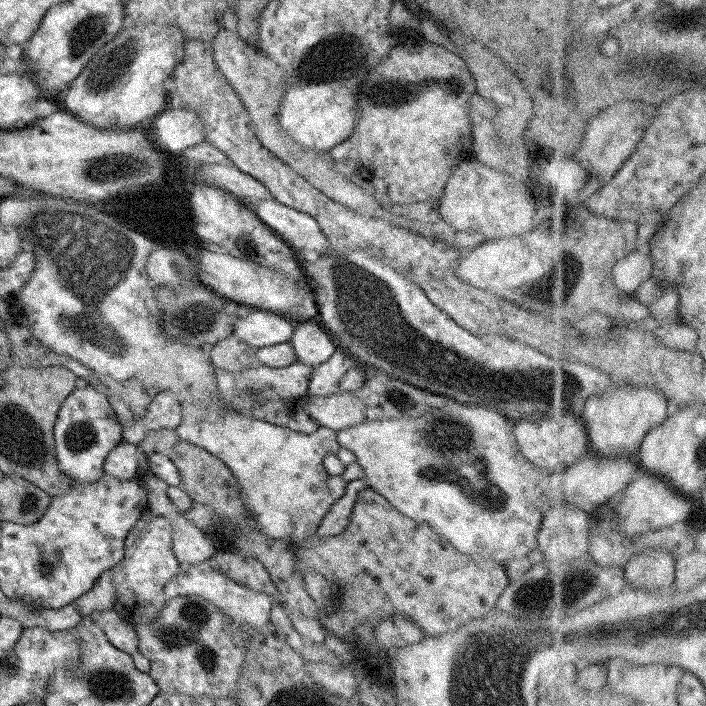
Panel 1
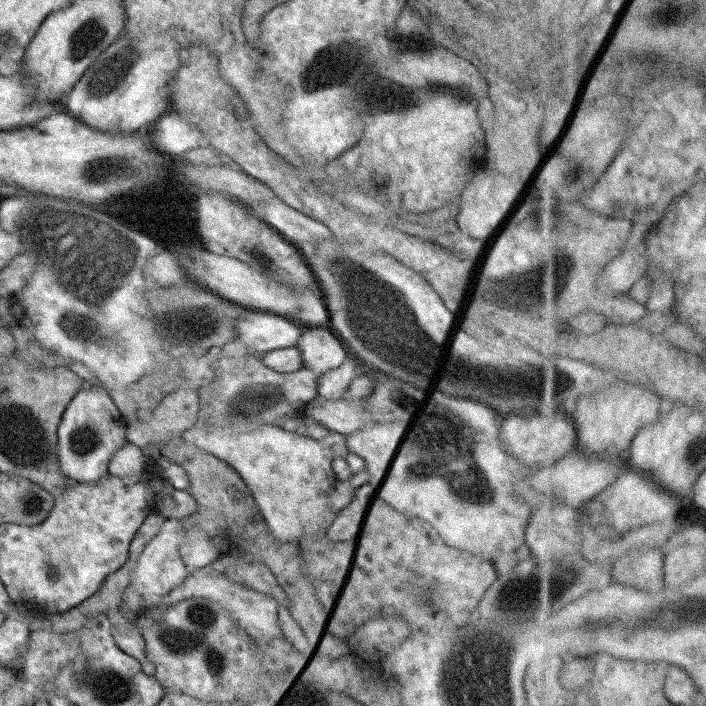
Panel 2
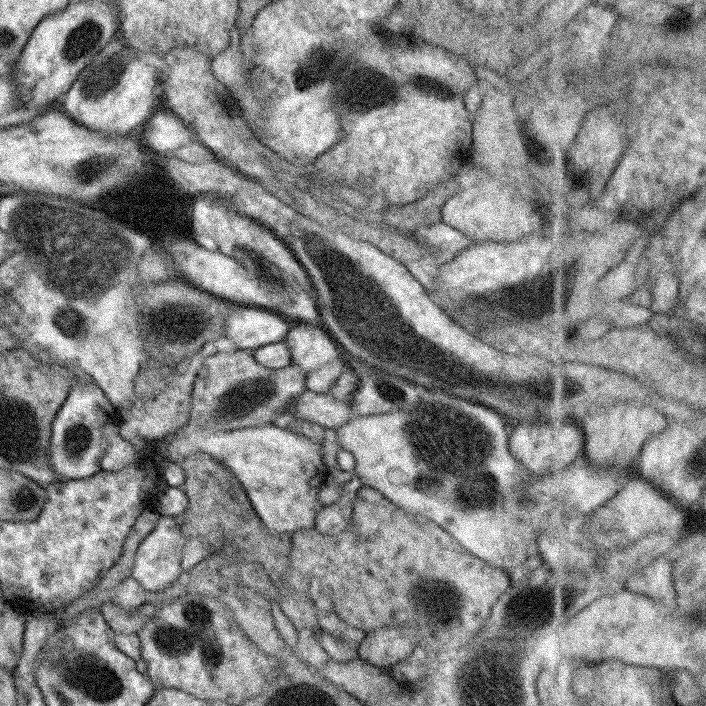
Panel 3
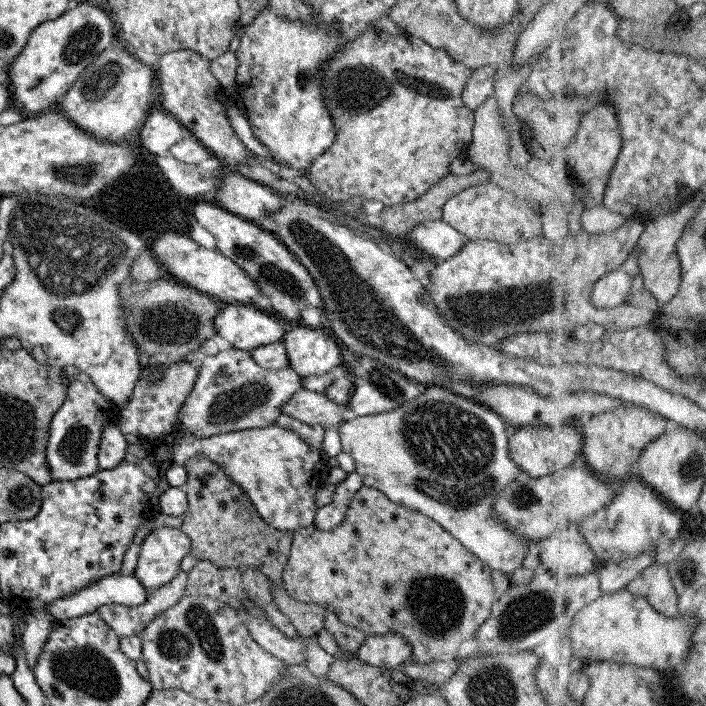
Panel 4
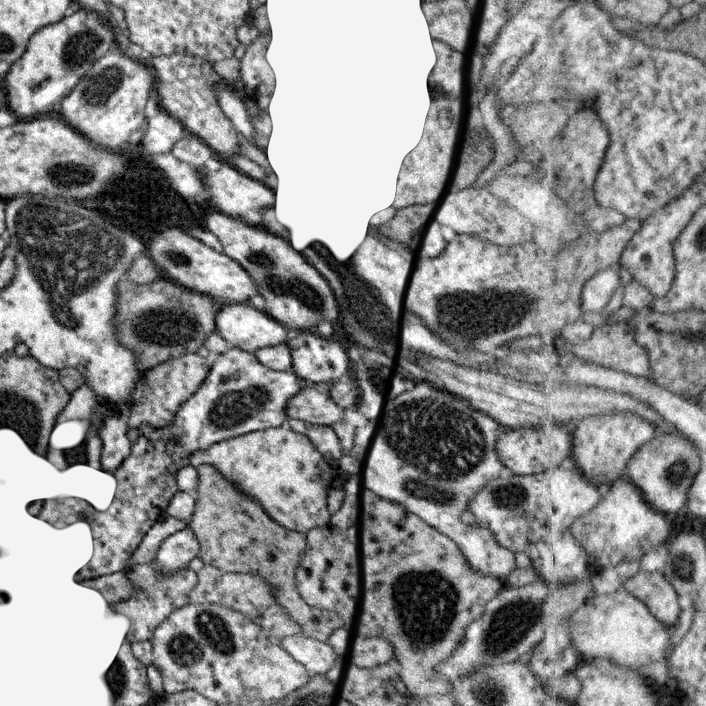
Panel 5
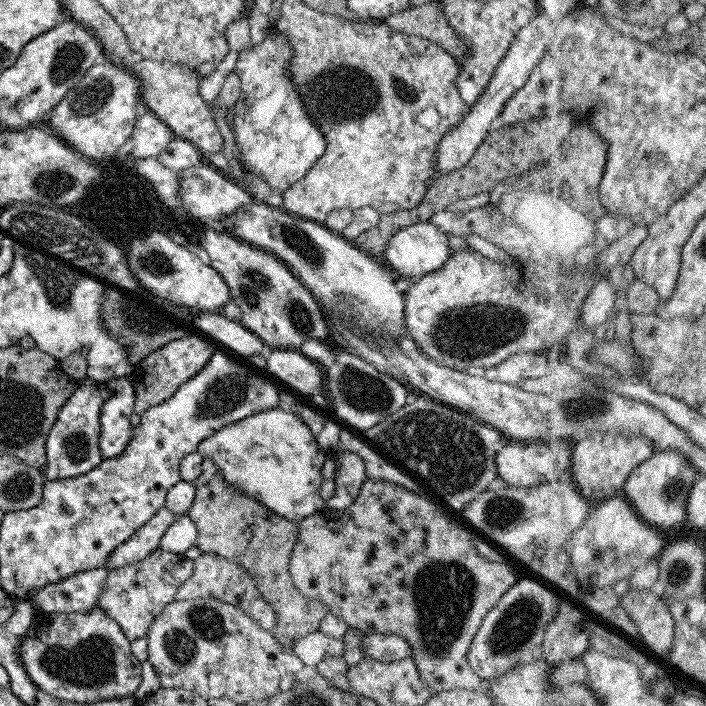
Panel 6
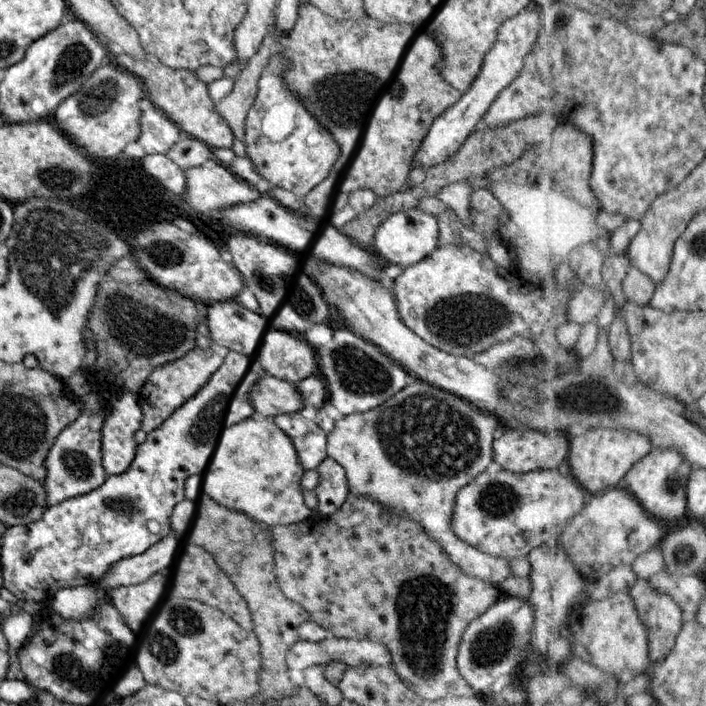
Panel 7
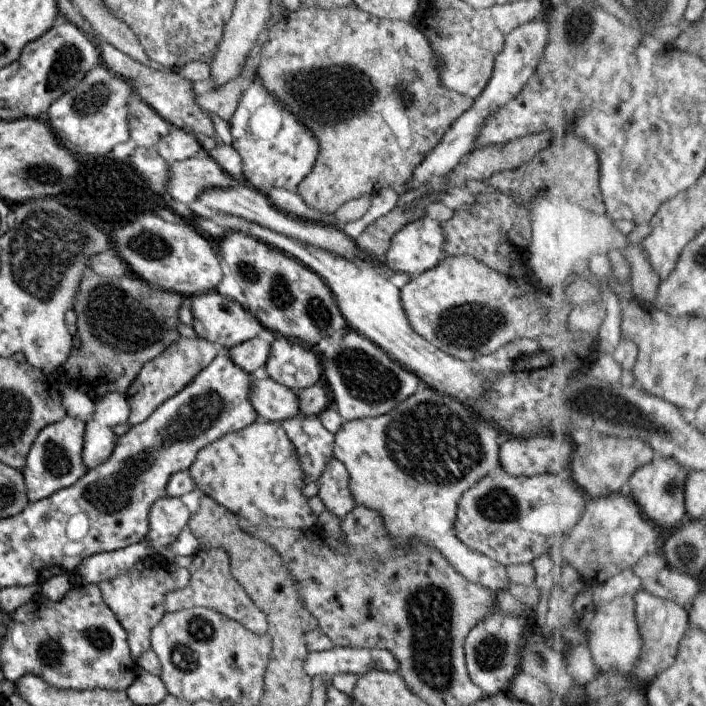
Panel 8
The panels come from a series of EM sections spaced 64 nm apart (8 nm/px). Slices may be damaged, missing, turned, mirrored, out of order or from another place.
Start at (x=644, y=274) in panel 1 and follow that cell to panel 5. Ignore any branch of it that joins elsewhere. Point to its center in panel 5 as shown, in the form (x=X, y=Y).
(x=596, y=295)

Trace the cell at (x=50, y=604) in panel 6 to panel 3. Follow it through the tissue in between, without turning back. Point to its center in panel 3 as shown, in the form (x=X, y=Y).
(x=127, y=596)

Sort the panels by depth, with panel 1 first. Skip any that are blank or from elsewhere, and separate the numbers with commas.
1, 2, 3, 4, 5, 6, 7, 8

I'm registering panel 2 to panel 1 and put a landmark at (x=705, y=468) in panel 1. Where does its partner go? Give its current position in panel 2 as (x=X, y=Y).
(x=697, y=464)

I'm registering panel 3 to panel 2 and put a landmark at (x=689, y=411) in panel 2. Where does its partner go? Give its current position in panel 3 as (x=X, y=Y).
(x=696, y=414)

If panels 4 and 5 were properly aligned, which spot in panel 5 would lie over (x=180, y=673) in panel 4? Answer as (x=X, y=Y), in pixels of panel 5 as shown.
(x=191, y=675)

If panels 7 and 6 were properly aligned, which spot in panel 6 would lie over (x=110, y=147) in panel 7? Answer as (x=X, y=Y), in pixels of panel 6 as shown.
(x=99, y=151)

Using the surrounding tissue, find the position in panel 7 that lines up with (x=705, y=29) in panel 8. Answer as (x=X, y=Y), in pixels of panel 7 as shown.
(x=694, y=24)

